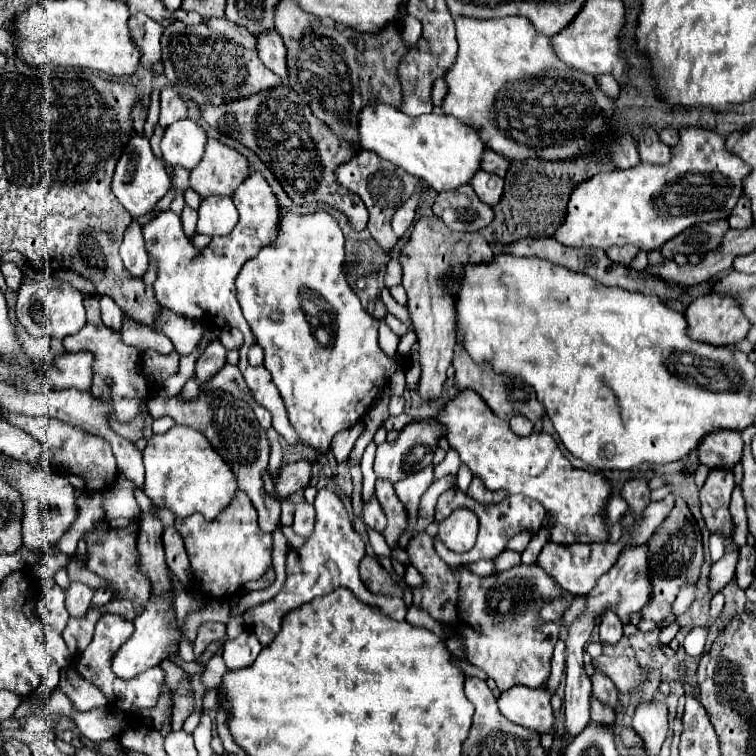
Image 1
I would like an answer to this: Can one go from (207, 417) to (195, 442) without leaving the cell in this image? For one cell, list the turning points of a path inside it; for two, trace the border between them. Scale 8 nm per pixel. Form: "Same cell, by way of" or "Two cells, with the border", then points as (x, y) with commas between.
Two cells, with the border (176, 424), (192, 427), (207, 437), (213, 449), (218, 451), (221, 457), (231, 466), (237, 478), (238, 490)

